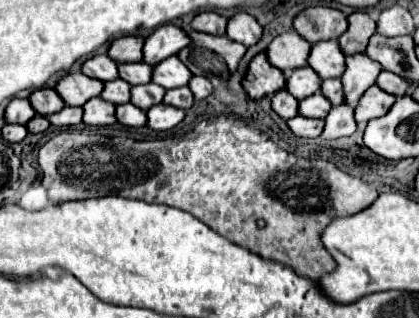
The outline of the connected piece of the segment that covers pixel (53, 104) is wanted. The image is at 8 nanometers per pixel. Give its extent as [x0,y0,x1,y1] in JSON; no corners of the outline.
[29,89,65,117]

